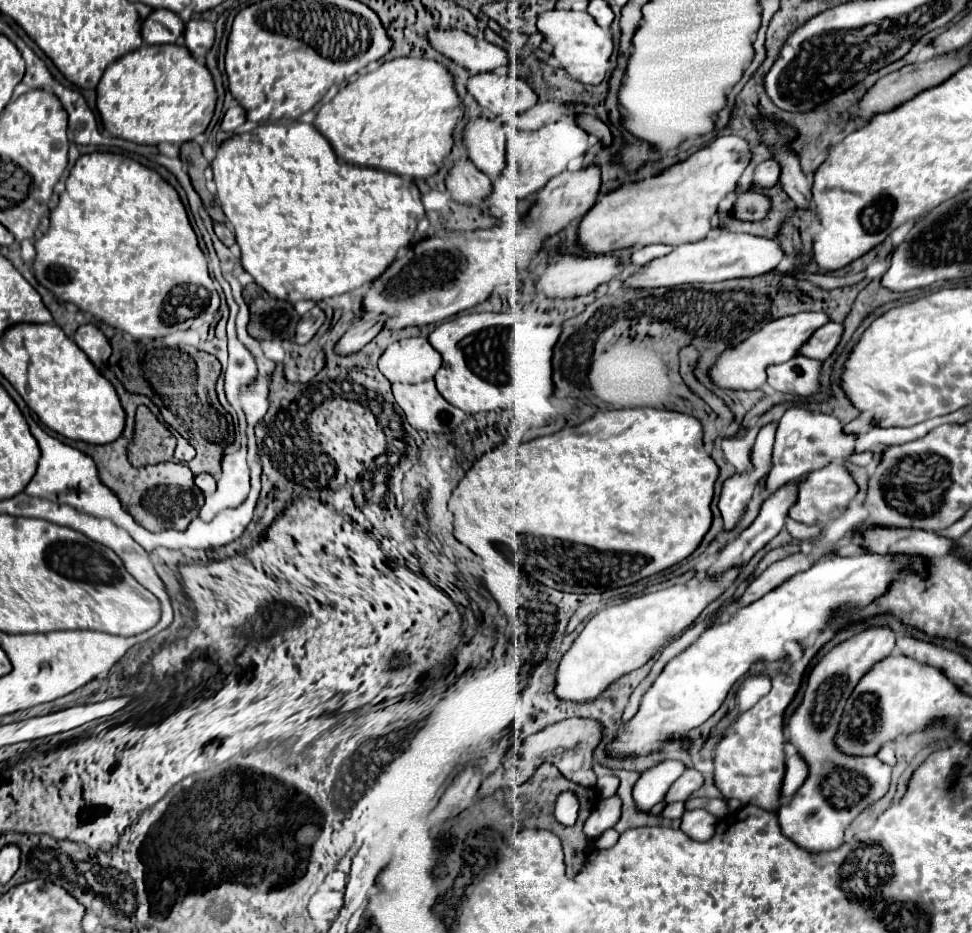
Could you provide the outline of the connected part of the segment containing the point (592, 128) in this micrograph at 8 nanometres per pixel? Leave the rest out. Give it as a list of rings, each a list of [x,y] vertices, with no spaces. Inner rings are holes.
[[[581,114],[581,116],[577,116],[577,124],[579,124],[587,134],[597,136],[605,146],[611,146],[611,144],[613,144],[613,134],[611,134],[611,130],[609,130],[599,118],[595,120],[595,116],[591,116],[591,114]]]

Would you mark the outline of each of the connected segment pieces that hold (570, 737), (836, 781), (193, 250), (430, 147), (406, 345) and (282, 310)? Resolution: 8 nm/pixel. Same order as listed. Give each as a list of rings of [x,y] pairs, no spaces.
[[[591,718],[561,720],[561,722],[545,728],[543,732],[529,736],[517,748],[511,748],[503,760],[503,766],[491,776],[491,782],[495,782],[495,784],[491,784],[491,788],[495,788],[495,786],[509,786],[509,788],[521,786],[523,782],[527,782],[533,776],[533,772],[537,770],[537,766],[541,762],[555,764],[567,780],[571,780],[579,786],[591,788],[597,782],[597,776],[593,772],[593,752],[599,746],[601,738],[603,738],[601,722],[597,722],[597,720],[591,720]]]
[[[869,628],[855,634],[847,642],[833,648],[809,674],[803,704],[791,716],[787,732],[799,754],[809,764],[809,776],[799,792],[779,808],[779,824],[783,836],[799,848],[821,854],[831,852],[843,844],[845,828],[871,804],[881,800],[891,784],[891,766],[877,758],[853,758],[841,754],[833,746],[833,736],[847,698],[857,682],[879,660],[893,654],[895,634],[889,628]]]
[[[113,152],[83,154],[75,162],[75,166],[73,166],[73,170],[67,178],[67,188],[59,196],[59,204],[51,212],[49,218],[51,218],[49,230],[43,234],[43,238],[35,240],[35,250],[37,250],[37,258],[35,258],[35,264],[33,264],[35,278],[47,290],[51,290],[57,298],[63,298],[63,302],[75,304],[81,312],[101,316],[109,326],[121,328],[135,338],[161,338],[161,336],[167,336],[167,334],[177,332],[177,330],[187,330],[197,316],[199,318],[213,316],[219,310],[219,294],[215,290],[215,284],[213,284],[213,278],[211,278],[211,272],[209,272],[209,266],[207,266],[207,258],[203,256],[203,252],[199,248],[197,234],[195,234],[195,230],[189,222],[187,210],[185,210],[177,190],[161,174],[157,174],[155,170],[151,170],[151,168],[139,164],[139,162],[135,162],[133,158],[127,158],[123,154]]]
[[[397,58],[341,88],[331,102],[321,106],[313,126],[329,140],[343,162],[387,170],[405,178],[429,178],[445,166],[445,160],[455,146],[455,130],[463,112],[453,74],[443,64],[427,58]]]
[[[421,336],[391,344],[379,358],[379,370],[391,384],[421,384],[421,380],[431,380],[439,368],[439,352]]]
[[[259,292],[249,300],[249,308],[251,322],[247,330],[255,340],[291,340],[295,336],[295,328],[301,316],[295,312],[291,302],[277,300],[265,292]]]

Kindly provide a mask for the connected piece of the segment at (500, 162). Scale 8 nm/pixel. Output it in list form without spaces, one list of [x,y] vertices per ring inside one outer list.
[[[475,118],[465,130],[465,144],[471,162],[491,180],[507,166],[503,126],[493,118]]]

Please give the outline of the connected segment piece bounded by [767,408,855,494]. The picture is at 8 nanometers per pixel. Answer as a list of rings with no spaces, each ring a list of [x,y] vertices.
[[[789,408],[777,426],[773,446],[773,468],[767,478],[767,494],[775,492],[787,480],[819,470],[831,462],[843,462],[855,454],[855,436],[843,432],[843,424],[829,414]]]

